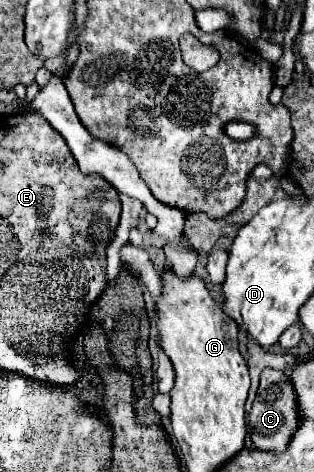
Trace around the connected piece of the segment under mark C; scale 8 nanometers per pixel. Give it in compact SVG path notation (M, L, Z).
M264 370L260 376L260 386L256 400L248 412L250 420L250 438L258 450L284 450L288 446L290 434L296 430L298 414L296 414L296 394L292 392L292 384L286 374L280 370Z

